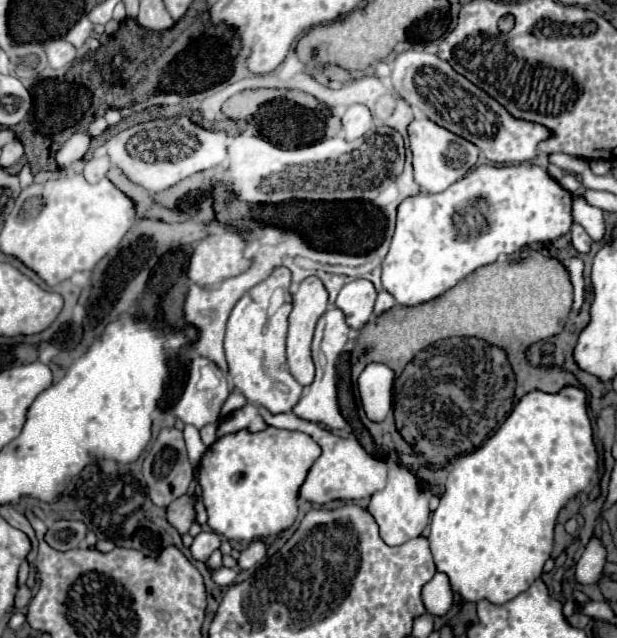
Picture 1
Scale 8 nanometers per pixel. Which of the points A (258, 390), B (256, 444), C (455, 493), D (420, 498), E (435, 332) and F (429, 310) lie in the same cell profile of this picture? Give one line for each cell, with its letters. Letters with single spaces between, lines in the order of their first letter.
A
B
C
D
E F

